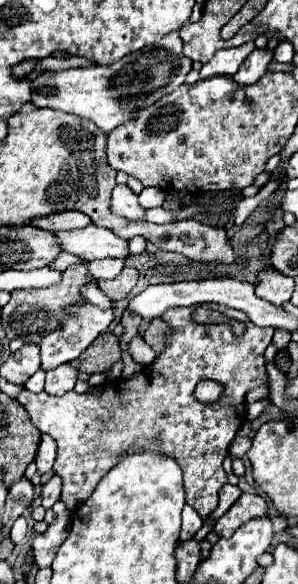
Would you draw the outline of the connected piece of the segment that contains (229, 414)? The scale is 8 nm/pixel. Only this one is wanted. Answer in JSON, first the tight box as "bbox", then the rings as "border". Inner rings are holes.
{"bbox":[17,305,275,519],"border":[[[191,305],[191,307],[169,307],[161,319],[169,325],[169,337],[165,343],[165,349],[149,367],[143,367],[139,373],[135,373],[129,379],[113,379],[99,387],[91,387],[87,393],[79,395],[75,391],[65,393],[63,397],[51,397],[45,391],[43,393],[31,393],[27,389],[21,391],[17,401],[27,409],[33,425],[41,431],[51,435],[57,441],[57,459],[53,465],[53,471],[63,479],[63,493],[61,501],[67,505],[67,509],[77,509],[77,505],[85,503],[91,493],[95,491],[97,483],[125,457],[131,453],[143,453],[143,451],[157,451],[159,455],[167,455],[179,463],[183,469],[183,481],[185,481],[185,493],[187,503],[203,517],[207,519],[219,499],[219,489],[227,483],[227,473],[223,471],[221,463],[229,455],[229,445],[235,439],[237,429],[245,423],[245,395],[259,387],[269,385],[269,377],[265,371],[263,351],[271,343],[275,329],[273,327],[257,327],[251,323],[251,319],[237,309],[225,307],[225,305]],[[199,309],[207,309],[211,313],[223,315],[223,323],[199,323],[197,313]],[[229,321],[241,321],[245,323],[245,333],[237,337],[231,329]],[[211,379],[219,385],[223,385],[223,395],[211,403],[199,403],[193,395],[199,381]]]}

